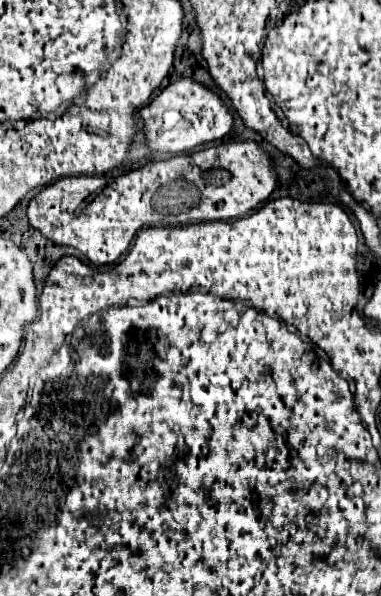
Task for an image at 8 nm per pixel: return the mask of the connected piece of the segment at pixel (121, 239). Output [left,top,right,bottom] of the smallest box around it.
[28,142,276,266]

